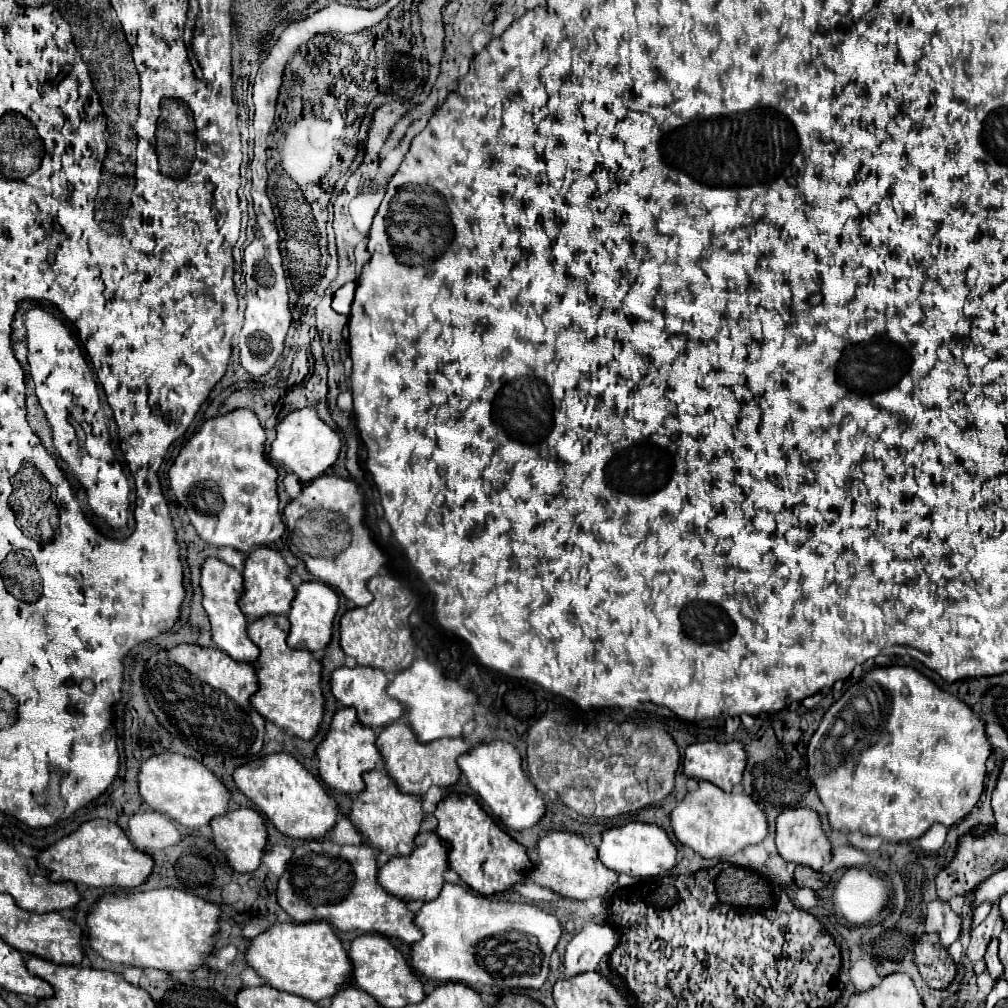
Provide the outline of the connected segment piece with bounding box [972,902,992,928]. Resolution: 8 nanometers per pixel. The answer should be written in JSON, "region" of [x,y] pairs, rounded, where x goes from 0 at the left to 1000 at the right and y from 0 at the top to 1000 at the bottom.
{"region":[[[974,895],[974,897],[972,897],[969,900],[969,902],[967,902],[965,913],[964,913],[965,921],[970,919],[970,917],[972,917],[978,912],[980,907],[982,907],[983,901],[984,901],[984,897],[982,897],[982,895]]]}

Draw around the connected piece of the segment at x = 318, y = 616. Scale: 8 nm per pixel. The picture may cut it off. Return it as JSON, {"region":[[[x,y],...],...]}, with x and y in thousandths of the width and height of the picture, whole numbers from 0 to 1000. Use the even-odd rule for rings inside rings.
{"region":[[[302,577],[294,585],[294,593],[290,595],[290,603],[286,609],[286,615],[290,619],[286,641],[288,643],[302,643],[308,647],[319,645],[329,635],[329,619],[331,611],[335,607],[335,587],[319,577]]]}

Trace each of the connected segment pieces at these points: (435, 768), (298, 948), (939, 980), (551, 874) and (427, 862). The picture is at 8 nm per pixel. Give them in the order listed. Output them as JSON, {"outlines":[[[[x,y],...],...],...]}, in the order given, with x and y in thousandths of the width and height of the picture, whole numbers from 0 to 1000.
{"outlines":[[[[391,716],[381,722],[373,734],[373,740],[381,750],[381,764],[395,776],[397,784],[403,784],[405,788],[423,788],[427,780],[442,782],[452,778],[456,772],[452,752],[468,742],[460,732],[438,732],[419,738],[403,716]]],[[[323,915],[272,917],[268,923],[248,933],[244,954],[274,982],[282,982],[310,994],[325,992],[349,974],[347,948],[329,919]]],[[[915,927],[907,942],[907,954],[923,980],[940,980],[948,970],[948,956],[935,938],[931,927]]],[[[544,825],[534,833],[536,857],[522,867],[524,875],[532,875],[540,881],[548,881],[560,891],[583,893],[583,891],[601,891],[613,875],[613,867],[601,861],[593,853],[593,841],[583,837],[577,829],[565,825]]],[[[417,825],[411,835],[413,835],[413,841],[407,849],[391,849],[387,855],[377,859],[375,873],[383,885],[387,885],[389,889],[395,889],[401,895],[405,893],[427,895],[437,887],[440,879],[440,865],[446,861],[444,857],[446,837],[442,837],[433,825]]]]}

